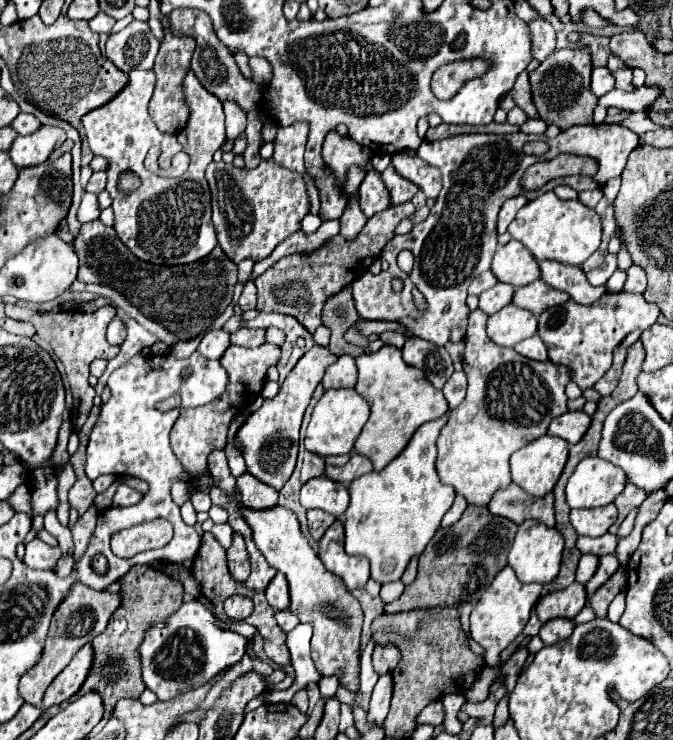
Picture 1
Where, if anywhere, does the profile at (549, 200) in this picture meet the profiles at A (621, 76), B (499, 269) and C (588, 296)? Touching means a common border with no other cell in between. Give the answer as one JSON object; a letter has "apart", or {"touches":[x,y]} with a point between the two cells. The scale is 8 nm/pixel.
{"A":"apart","B":{"touches":[527,248]},"C":{"touches":[560,261]}}

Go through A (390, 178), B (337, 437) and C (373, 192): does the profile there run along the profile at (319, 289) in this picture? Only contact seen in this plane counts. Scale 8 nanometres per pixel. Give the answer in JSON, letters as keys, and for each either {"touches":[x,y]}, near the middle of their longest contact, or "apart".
{"A":{"touches":[400,203]},"B":"apart","C":{"touches":[379,211]}}

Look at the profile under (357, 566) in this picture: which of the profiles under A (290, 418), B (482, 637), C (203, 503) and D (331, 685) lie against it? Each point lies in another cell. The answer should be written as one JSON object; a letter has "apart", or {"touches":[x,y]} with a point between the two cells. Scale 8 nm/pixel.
{"A":"apart","B":"apart","C":"apart","D":"apart"}

